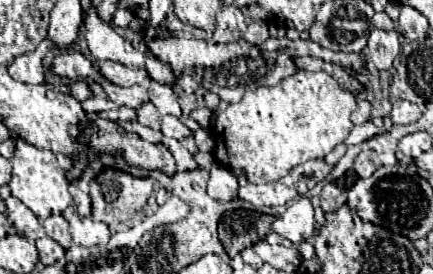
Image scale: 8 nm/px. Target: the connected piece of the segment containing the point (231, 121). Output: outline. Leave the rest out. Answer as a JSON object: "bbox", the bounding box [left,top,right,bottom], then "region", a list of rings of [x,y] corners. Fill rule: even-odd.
{"bbox":[214,71,356,183],"region":[[[296,71],[274,87],[258,87],[246,91],[240,103],[230,103],[216,119],[214,157],[228,169],[240,167],[250,183],[278,181],[292,167],[310,159],[326,157],[336,145],[344,143],[354,123],[350,115],[356,111],[356,95],[338,85],[324,73]]]}

